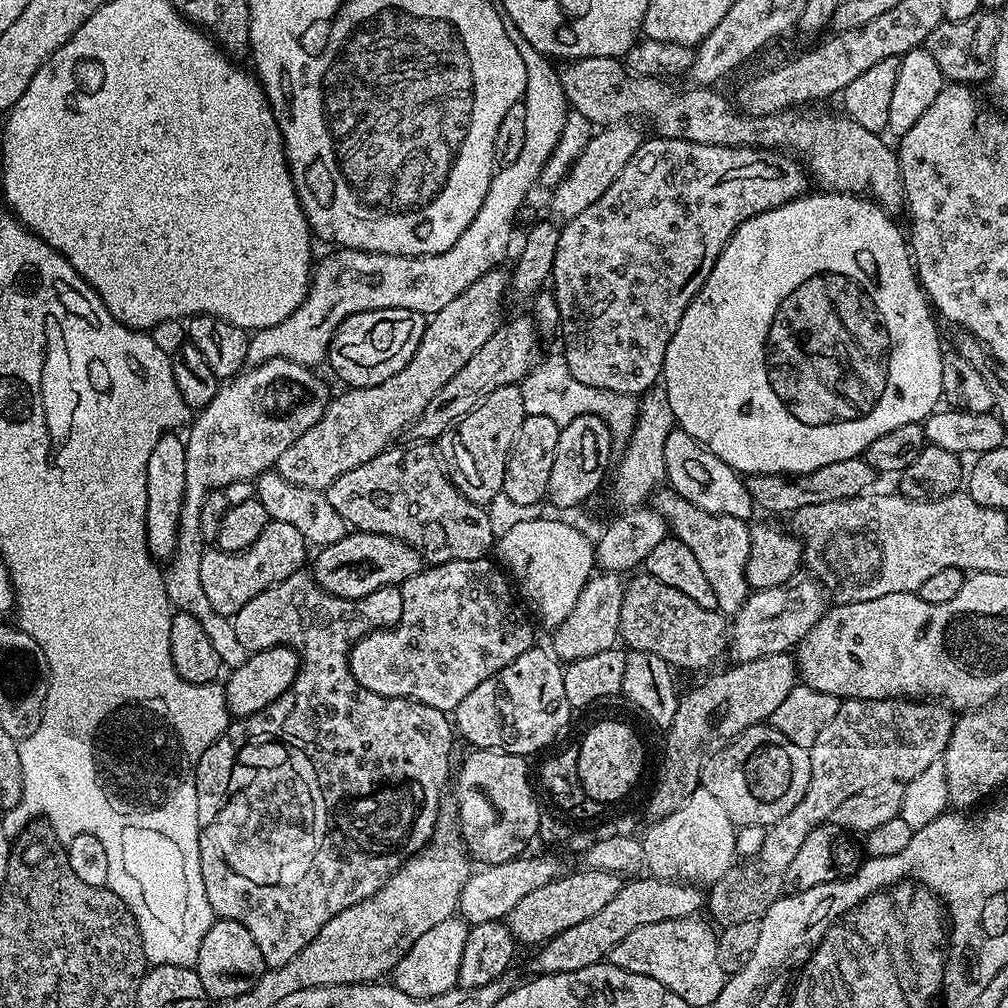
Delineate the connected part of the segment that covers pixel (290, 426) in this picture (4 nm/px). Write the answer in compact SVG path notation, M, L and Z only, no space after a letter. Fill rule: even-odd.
M276 358L257 364L248 371L227 381L220 393L206 407L199 409L198 415L187 429L189 432L184 445L184 501L178 517L176 548L167 561L168 568L166 564L162 572L169 604L173 609L189 612L191 616L198 618L198 622L202 622L202 630L210 634L210 642L213 643L214 650L218 650L220 663L228 670L242 666L242 662L249 658L250 648L248 644L238 642L238 634L234 634L231 619L218 614L202 591L202 577L198 575L198 566L206 550L199 528L203 503L212 492L228 490L231 484L236 484L239 480L255 481L265 472L275 469L281 454L290 450L290 446L294 446L294 442L298 442L298 438L302 438L306 430L320 423L326 407L324 388L312 377L313 369L284 358ZM279 380L284 384L293 384L296 388L305 388L312 392L312 396L306 397L301 404L294 405L281 416L271 416L264 409L264 399L272 384Z

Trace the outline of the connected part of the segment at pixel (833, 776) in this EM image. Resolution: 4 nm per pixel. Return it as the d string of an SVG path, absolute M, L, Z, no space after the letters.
M844 700L838 714L826 722L822 734L814 738L808 753L810 758L810 786L806 786L806 794L802 802L786 814L778 822L767 825L766 842L762 842L762 850L754 857L732 865L722 878L718 878L707 889L706 912L709 912L711 923L716 926L737 924L747 920L759 921L760 917L775 900L779 900L784 892L784 875L790 862L798 854L802 842L806 842L806 834L819 824L831 821L834 810L846 802L853 794L862 794L879 789L881 786L892 786L895 780L907 782L920 774L931 763L943 757L946 746L950 742L950 734L954 716L947 707L936 702L924 700Z

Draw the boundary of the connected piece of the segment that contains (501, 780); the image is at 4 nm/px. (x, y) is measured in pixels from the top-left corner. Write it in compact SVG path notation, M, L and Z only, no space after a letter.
M477 748L469 753L460 773L454 776L454 811L468 855L473 861L481 860L479 863L484 866L514 860L527 849L524 847L528 839L535 837L542 811L541 805L536 805L536 796L528 781L529 761L496 748Z

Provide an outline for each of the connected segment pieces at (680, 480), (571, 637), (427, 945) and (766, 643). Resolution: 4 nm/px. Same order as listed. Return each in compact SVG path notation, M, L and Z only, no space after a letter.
M673 430L666 438L666 466L664 475L671 491L678 493L686 502L694 502L698 510L706 510L715 516L729 516L748 522L753 519L754 505L744 486L741 473L735 472L722 458L702 446L690 434Z
M601 571L582 586L578 602L570 614L551 633L551 651L557 660L571 662L578 658L590 658L590 654L599 654L602 650L617 647L620 619L622 618L622 598L625 581L617 573Z
M459 915L446 918L446 922L438 922L431 930L426 930L406 954L392 969L390 973L391 983L398 990L410 994L410 998L434 998L438 994L446 994L451 988L458 985L458 965L462 962L462 949L466 946L466 934L469 930L467 920Z
M797 574L782 586L753 591L730 620L730 656L739 662L795 649L826 611L826 593L811 575Z

